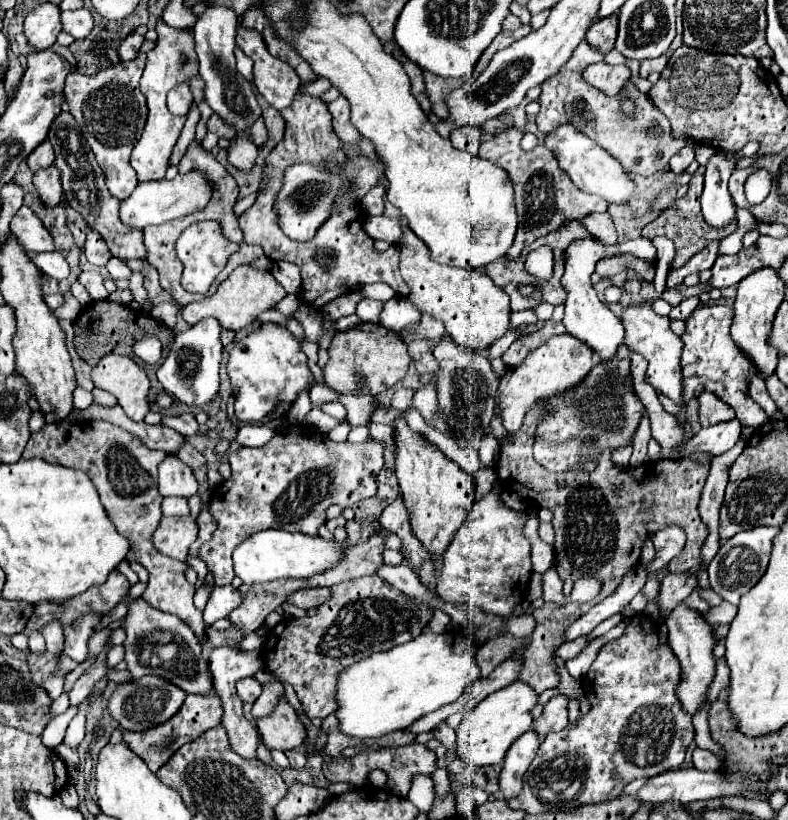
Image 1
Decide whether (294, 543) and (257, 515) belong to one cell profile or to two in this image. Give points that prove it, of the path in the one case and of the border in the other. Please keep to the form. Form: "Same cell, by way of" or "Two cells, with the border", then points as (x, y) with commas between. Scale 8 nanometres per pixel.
Two cells, with the border (236, 549), (240, 542), (244, 542), (252, 534), (270, 528), (293, 533), (301, 532), (311, 537), (319, 536)

